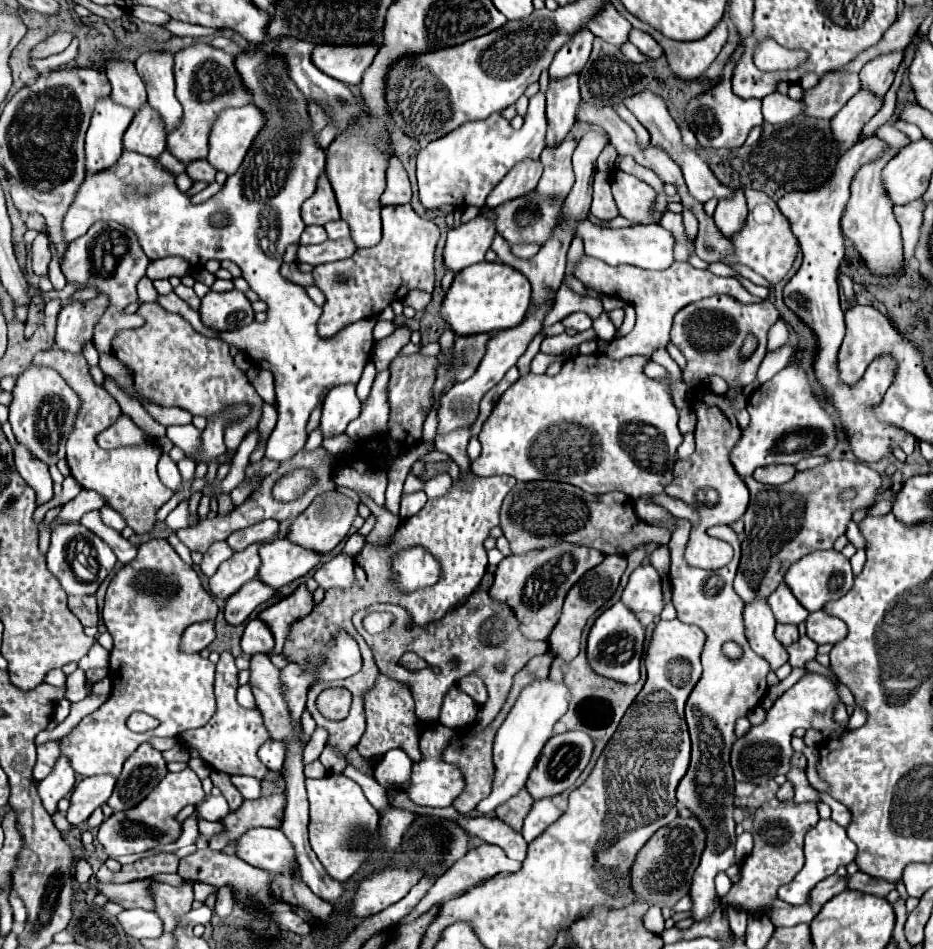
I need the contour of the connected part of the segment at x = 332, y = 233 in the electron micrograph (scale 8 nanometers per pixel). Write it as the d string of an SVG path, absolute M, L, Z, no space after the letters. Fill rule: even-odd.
M343 220L329 222L329 224L325 226L325 230L327 230L327 234L329 234L331 240L339 240L339 238L349 236L349 226L347 226L347 222L343 222Z

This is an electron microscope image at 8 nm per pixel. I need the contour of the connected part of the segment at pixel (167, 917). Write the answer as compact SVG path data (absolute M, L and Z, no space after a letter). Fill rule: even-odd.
M155 884L155 914L163 920L165 930L173 930L177 926L175 916L187 912L191 902L193 886L173 888L169 884Z

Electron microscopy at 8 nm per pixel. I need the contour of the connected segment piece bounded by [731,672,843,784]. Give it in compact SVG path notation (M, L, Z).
M807 672L793 688L789 688L783 696L775 700L775 704L767 710L765 722L751 726L745 736L735 740L731 750L731 766L735 772L735 780L767 784L777 774L787 774L791 770L791 736L797 728L815 728L825 738L839 738L843 728L833 722L833 708L839 702L835 684L821 674Z

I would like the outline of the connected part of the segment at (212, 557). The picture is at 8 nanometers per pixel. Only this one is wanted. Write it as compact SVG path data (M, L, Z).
M215 542L205 554L203 554L203 560L201 560L201 572L207 576L207 572L217 572L219 564L227 558L233 556L233 550L225 544L225 542Z

